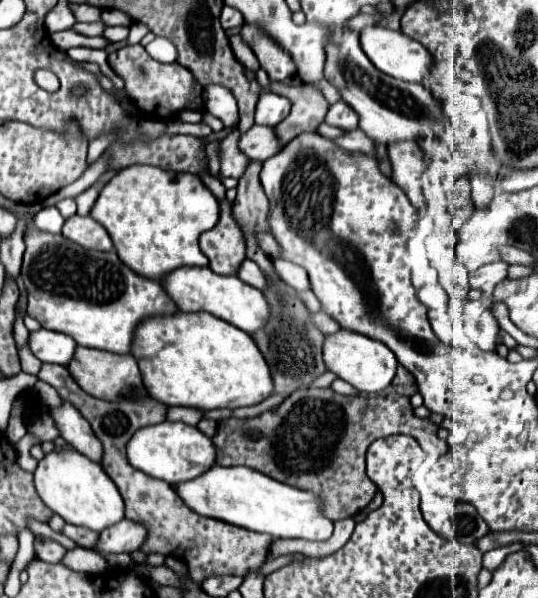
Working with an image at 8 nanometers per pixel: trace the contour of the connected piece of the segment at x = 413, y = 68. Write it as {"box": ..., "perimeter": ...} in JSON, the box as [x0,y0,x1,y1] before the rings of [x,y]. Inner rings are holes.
{"box":[361,26,433,82],"perimeter":[[[367,26],[361,30],[361,48],[383,74],[403,82],[425,82],[433,64],[429,50],[425,50],[425,46],[421,46],[417,40],[407,38],[403,32],[393,32],[381,26]]]}

